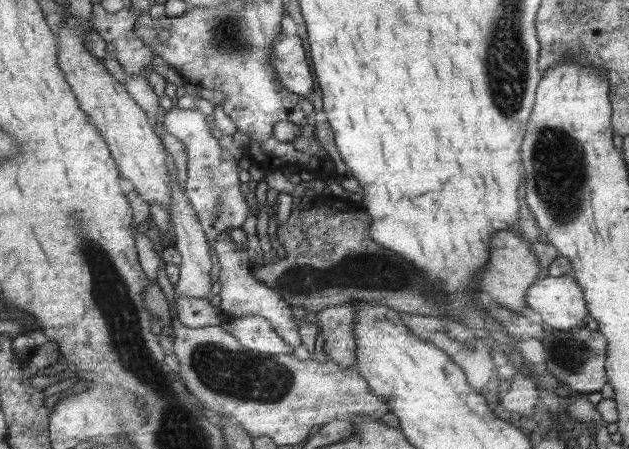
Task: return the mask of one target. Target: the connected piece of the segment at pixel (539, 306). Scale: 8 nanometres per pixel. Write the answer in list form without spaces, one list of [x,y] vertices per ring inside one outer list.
[[[564,274],[558,277],[541,275],[536,282],[527,289],[526,310],[533,318],[543,325],[554,330],[567,331],[580,324],[588,317],[586,302],[583,300],[583,292],[576,285],[575,277]]]

